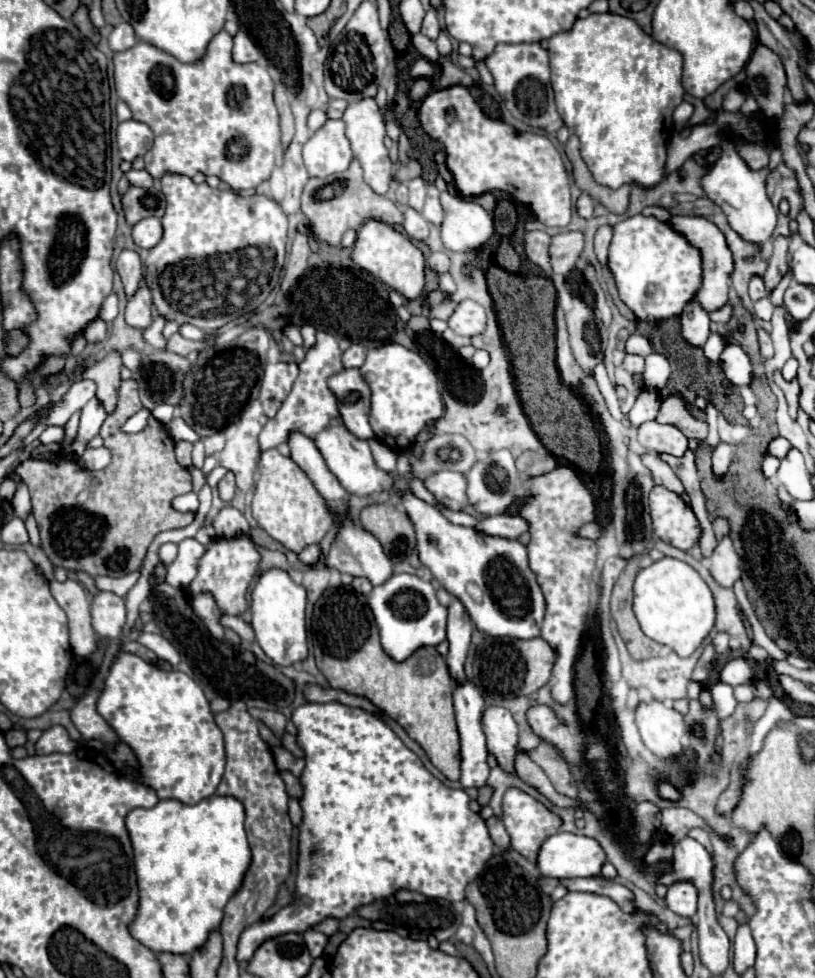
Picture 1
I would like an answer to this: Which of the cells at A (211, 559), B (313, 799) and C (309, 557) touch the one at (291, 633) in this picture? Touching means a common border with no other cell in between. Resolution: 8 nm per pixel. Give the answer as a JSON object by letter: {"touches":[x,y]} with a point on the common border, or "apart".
{"A":{"touches":[249,591]},"B":"apart","C":"apart"}

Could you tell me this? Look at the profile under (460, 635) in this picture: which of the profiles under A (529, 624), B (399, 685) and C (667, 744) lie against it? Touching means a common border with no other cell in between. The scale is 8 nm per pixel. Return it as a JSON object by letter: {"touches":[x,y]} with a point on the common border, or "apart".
{"A":{"touches":[466,610]},"B":{"touches":[449,670]},"C":"apart"}

